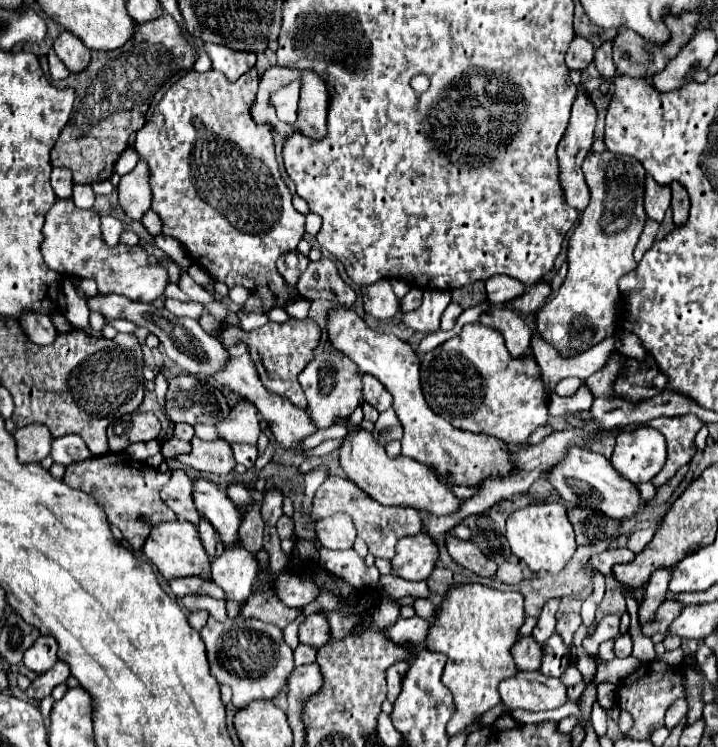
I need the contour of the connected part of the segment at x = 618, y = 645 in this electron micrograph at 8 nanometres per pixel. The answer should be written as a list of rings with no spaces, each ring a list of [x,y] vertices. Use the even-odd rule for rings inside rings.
[[[621,635],[615,639],[615,655],[618,658],[626,658],[632,654],[633,641],[631,635]]]

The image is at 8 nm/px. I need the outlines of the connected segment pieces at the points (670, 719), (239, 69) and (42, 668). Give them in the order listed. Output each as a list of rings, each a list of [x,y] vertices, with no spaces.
[[[679,699],[679,701],[675,701],[675,705],[671,705],[671,709],[667,709],[667,717],[665,717],[665,725],[669,727],[669,729],[673,729],[685,715],[687,715],[687,711],[689,711],[689,705],[687,705],[687,701],[685,699]]]
[[[207,43],[205,51],[213,61],[213,69],[225,73],[229,81],[239,79],[247,69],[251,69],[255,65],[255,53],[235,51],[235,49],[229,49],[223,45],[213,45],[213,43]]]
[[[41,635],[27,651],[23,657],[25,667],[29,667],[35,673],[45,673],[51,669],[57,661],[57,641],[51,635]]]

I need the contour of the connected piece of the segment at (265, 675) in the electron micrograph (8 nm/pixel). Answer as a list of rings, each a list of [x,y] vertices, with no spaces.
[[[213,617],[207,619],[207,625],[201,629],[201,637],[207,645],[207,659],[211,665],[211,675],[217,679],[219,685],[229,685],[233,689],[233,705],[237,709],[249,705],[255,699],[277,699],[281,693],[287,691],[287,677],[293,671],[293,649],[285,643],[283,631],[277,625],[263,623],[255,617],[235,617],[227,621],[215,621]]]

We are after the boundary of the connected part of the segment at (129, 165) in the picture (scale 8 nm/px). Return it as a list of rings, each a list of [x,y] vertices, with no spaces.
[[[127,147],[127,149],[119,155],[119,161],[117,161],[117,165],[115,165],[115,173],[117,173],[117,175],[129,173],[129,171],[137,165],[137,161],[139,161],[137,151],[135,151],[133,147]]]

